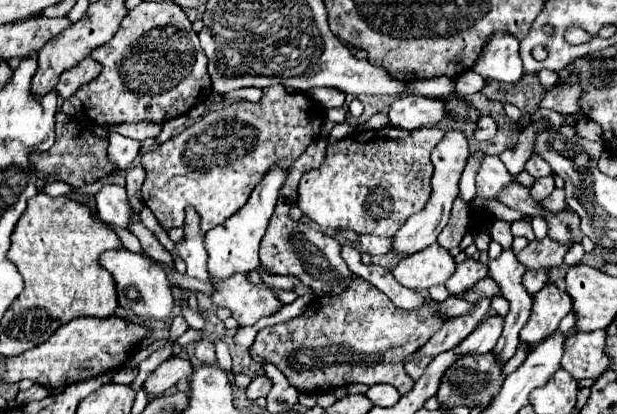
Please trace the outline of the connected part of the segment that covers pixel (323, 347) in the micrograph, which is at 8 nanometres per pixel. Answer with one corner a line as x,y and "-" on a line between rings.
354,277
350,289
342,295
314,297
302,315
260,329
250,347
250,357
256,363
268,361
276,365
292,387
306,393
328,391
336,385
350,383
390,383
404,395
412,389
414,381
400,369
400,363
424,347
424,343
446,323
438,317
438,307
438,301
428,299
424,307
404,311
374,285

